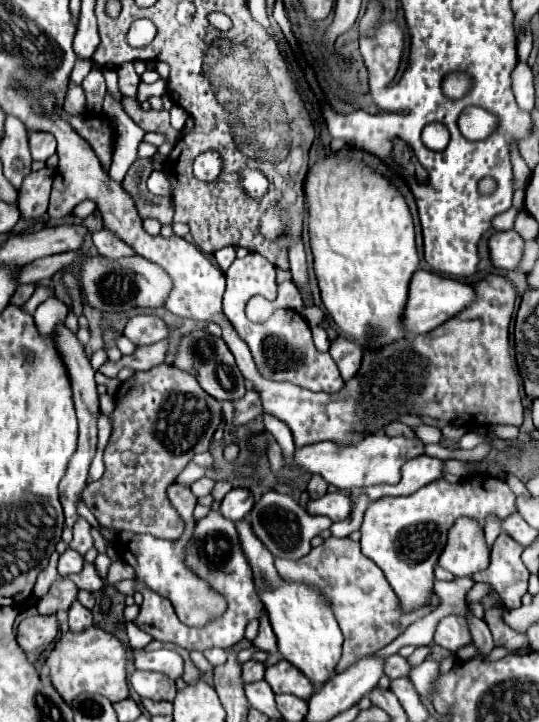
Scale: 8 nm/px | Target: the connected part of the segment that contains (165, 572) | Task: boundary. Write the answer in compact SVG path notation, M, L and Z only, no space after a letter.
M174 482L168 486L168 498L186 522L186 530L184 530L182 538L172 542L172 540L160 540L160 538L154 538L148 534L120 532L120 534L116 534L116 550L118 550L120 558L134 568L136 580L144 582L156 594L160 594L172 602L174 612L180 618L180 622L202 628L204 624L208 624L208 620L216 620L216 616L224 614L226 600L224 600L224 596L220 596L220 592L216 592L214 588L208 588L208 584L204 584L204 580L200 580L186 566L186 560L184 560L186 544L190 542L190 538L194 534L194 526L196 526L196 520L192 516L194 506L196 506L196 496L190 492L190 486Z

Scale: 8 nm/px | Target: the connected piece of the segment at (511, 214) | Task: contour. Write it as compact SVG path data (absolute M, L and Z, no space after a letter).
M510 208L508 212L502 212L500 216L496 216L496 220L492 220L492 228L494 230L510 230L514 226L516 214L518 214L516 208Z

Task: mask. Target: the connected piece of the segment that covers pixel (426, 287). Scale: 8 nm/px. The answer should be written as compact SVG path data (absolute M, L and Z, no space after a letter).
M416 270L410 286L408 286L408 304L404 308L404 332L408 334L426 334L446 322L448 318L456 316L468 304L474 302L474 290L458 280L438 276L428 270Z

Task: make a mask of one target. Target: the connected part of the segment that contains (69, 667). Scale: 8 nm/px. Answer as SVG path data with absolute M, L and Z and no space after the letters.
M96 626L86 628L86 632L68 630L46 654L52 684L66 702L72 702L82 692L98 692L110 702L120 702L128 698L130 688L126 682L126 660L128 648L114 634Z

